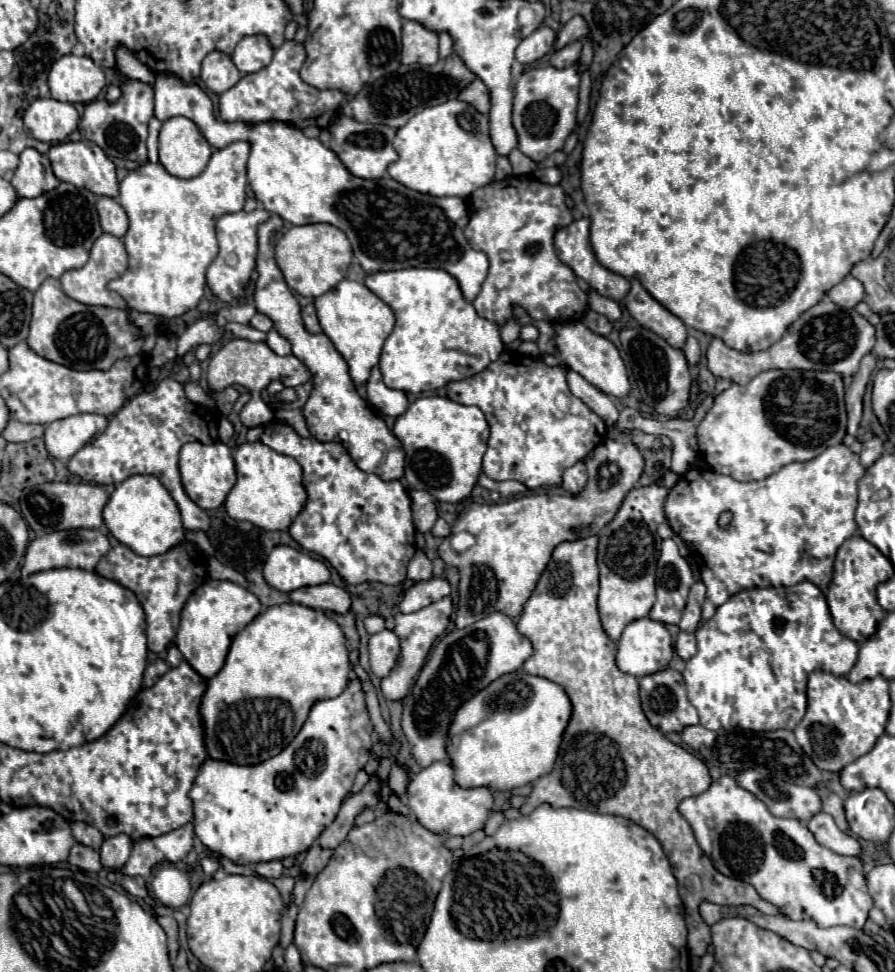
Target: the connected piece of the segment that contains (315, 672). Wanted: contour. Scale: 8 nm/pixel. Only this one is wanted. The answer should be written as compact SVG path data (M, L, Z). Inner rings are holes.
M301 604L271 606L235 636L225 666L207 682L201 720L209 758L255 766L277 756L293 742L315 702L345 690L349 670L349 650L337 622Z

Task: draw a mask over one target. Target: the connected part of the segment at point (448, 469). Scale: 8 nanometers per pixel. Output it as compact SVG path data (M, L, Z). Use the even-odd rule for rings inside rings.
M441 396L417 398L407 408L407 412L395 420L393 434L405 448L405 482L409 488L427 490L439 502L453 502L453 504L465 500L471 494L481 474L483 456L489 440L489 422L485 420L485 414L477 406L463 406L459 402L453 402L451 398L441 398Z

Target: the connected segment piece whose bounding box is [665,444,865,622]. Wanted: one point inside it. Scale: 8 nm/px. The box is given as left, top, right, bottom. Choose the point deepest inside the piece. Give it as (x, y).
(787, 528)

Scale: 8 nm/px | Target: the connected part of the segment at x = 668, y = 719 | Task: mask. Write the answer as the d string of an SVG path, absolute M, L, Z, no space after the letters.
M665 668L665 670L659 670L655 674L643 676L643 678L639 678L639 688L641 688L643 712L645 712L647 720L659 732L663 732L663 734L667 734L667 732L681 732L685 726L699 724L697 710L687 700L687 690L685 690L685 682L683 682L681 672L677 672L673 668Z

